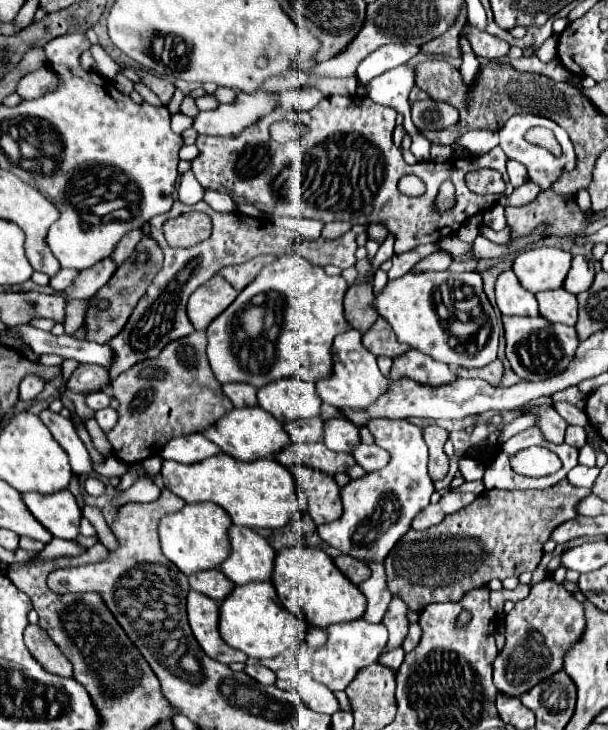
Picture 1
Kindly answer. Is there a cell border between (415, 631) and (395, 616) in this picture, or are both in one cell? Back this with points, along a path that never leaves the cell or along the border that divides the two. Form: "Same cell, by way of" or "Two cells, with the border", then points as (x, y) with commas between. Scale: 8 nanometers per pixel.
Two cells, with the border (401, 647), (403, 645), (403, 642), (405, 641), (405, 638), (407, 637), (408, 625), (410, 623)

